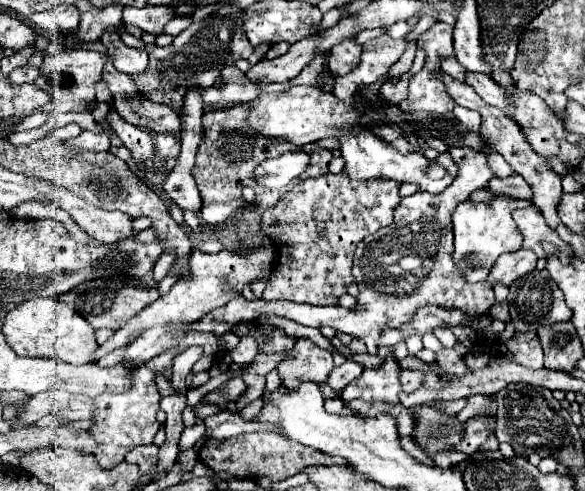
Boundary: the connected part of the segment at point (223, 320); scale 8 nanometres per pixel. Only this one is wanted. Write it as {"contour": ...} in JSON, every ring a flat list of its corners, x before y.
{"contour":[[451,147,449,149,453,161,459,165,459,172,455,181,441,193,427,193,419,191,411,197,401,199,401,203,395,207,395,219,389,227,379,229,373,235,367,235,355,251,353,257,353,277,359,285,357,305,355,309,345,307,313,307,313,305,297,305,289,301,247,301,243,297,231,299,225,307,217,307,209,313,205,313,201,319,193,323,181,323,179,327,169,325,157,325,147,331,143,331,137,341,129,343,123,349,117,349,113,353,107,353,99,359,101,367,111,367,117,363,147,363,149,359,165,353,167,349,175,347,181,337,185,337,189,331,199,333,213,333,223,335,229,333,235,323,241,321,255,321,263,313,273,313,291,321,297,321,301,325,309,327,333,327,335,331,349,333,351,337,363,339,367,345,367,351,371,355,377,355,377,341,379,331,383,325,399,327,401,323,407,323,411,315,423,305,437,305,443,309,461,309,471,313,487,313,493,303,493,289,489,283,467,283,461,271,457,269,453,261,453,225,451,225,451,213,453,209,467,201,470,195,485,187,487,181,493,177,485,153,477,153,469,147]]}

